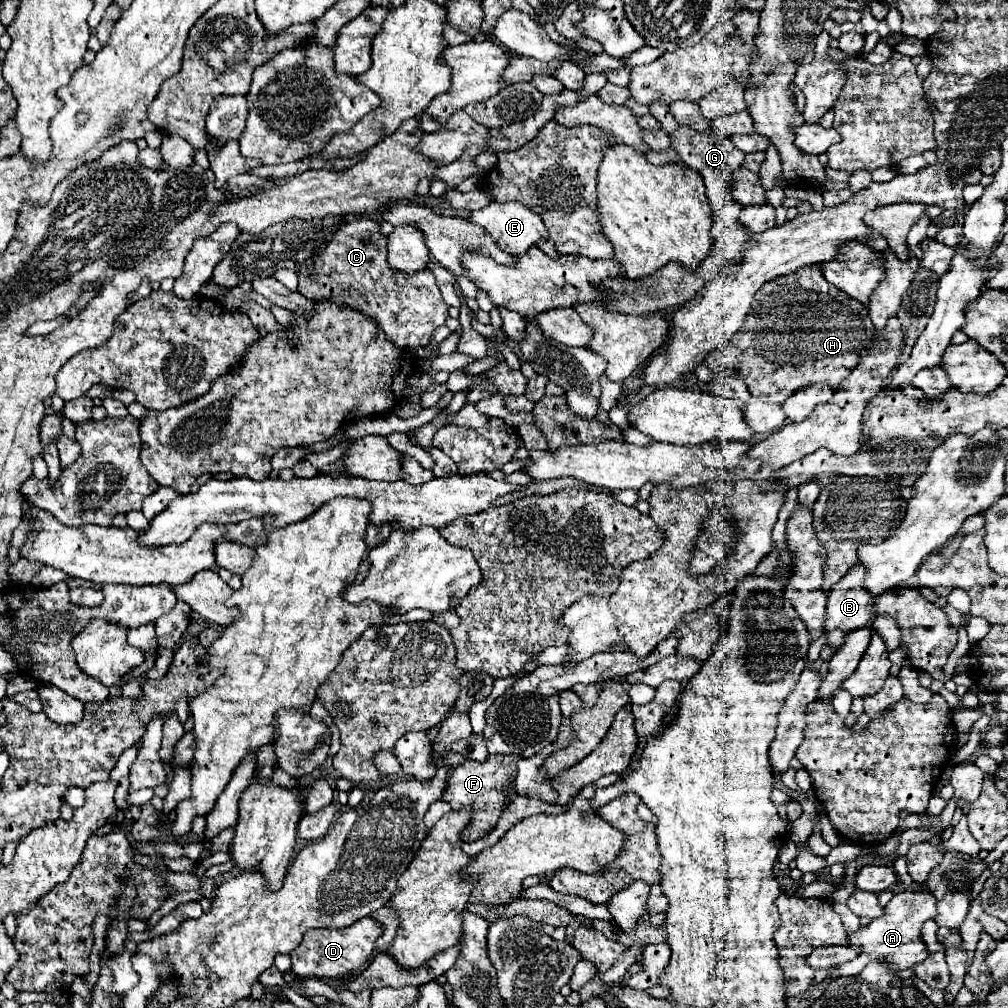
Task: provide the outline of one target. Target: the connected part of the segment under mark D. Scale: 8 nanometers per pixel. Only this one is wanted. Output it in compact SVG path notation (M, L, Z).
M370 917L358 919L354 925L350 925L346 929L312 929L310 933L306 933L306 937L298 945L298 949L294 949L290 953L292 971L296 973L298 979L304 979L304 977L318 977L318 979L346 977L352 971L358 971L360 967L364 967L364 963L368 963L372 959L374 943L380 935L382 935L382 927Z

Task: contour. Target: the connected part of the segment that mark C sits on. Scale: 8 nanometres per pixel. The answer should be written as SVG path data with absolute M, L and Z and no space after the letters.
M370 219L344 223L314 259L302 263L298 267L298 291L310 301L332 299L338 305L348 303L360 309L374 317L386 337L400 349L428 345L432 331L448 319L448 305L440 295L432 271L424 269L410 277L394 273L386 261L386 237L380 235L378 223Z

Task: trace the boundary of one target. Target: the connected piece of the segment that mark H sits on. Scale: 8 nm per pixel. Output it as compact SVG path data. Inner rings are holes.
M808 265L792 275L784 275L762 285L746 315L748 317L742 329L738 329L732 341L714 349L714 353L706 357L704 365L716 375L726 373L742 379L750 393L766 403L782 403L786 397L790 397L790 393L794 393L794 389L800 389L810 381L830 381L830 385L836 389L838 381L844 381L854 367L858 353L866 347L866 343L872 341L872 333L876 333L868 317L868 309L848 297L844 291L830 285L822 277L822 269L818 265Z

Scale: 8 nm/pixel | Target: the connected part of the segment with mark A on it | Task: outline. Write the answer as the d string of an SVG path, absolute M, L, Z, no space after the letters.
M902 891L896 893L890 903L884 909L884 915L878 919L872 919L868 927L860 927L854 933L848 933L848 945L858 951L858 957L854 961L842 963L836 971L832 971L828 977L844 977L844 975L858 975L864 965L868 965L870 959L878 959L890 965L890 969L910 969L916 963L926 959L926 945L922 945L920 929L926 919L934 917L936 913L936 897L932 893L914 893L914 891Z

